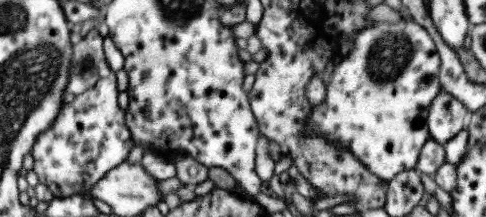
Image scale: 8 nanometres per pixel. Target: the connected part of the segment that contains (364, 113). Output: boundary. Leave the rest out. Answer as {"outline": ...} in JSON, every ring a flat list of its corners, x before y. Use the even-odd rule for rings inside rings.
{"outline":[[404,18,395,20,393,22,373,22,369,28,363,29,357,38,353,42,352,49,348,55,339,56,341,60,339,65,335,64,335,70,333,71,333,77,326,86,327,92,324,102,320,106,313,106,310,116,308,116,308,124,306,124,306,133,308,135,323,135,328,138,334,145,341,147,342,149,350,150,366,167,368,171,376,174,381,180,390,181,397,176,399,172,404,170,415,169,423,145,431,138,430,132,427,126,427,115,429,107,433,104,435,96,442,92,440,86,440,54,437,52,435,43,427,30,419,26,417,22]]}

